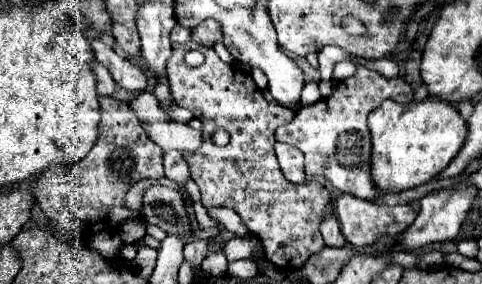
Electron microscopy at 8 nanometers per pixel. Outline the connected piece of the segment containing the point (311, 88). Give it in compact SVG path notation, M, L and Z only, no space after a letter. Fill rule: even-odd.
M310 82L310 84L304 86L304 90L302 90L302 106L310 106L310 104L314 104L320 98L322 96L320 96L320 90L318 90L316 82Z

